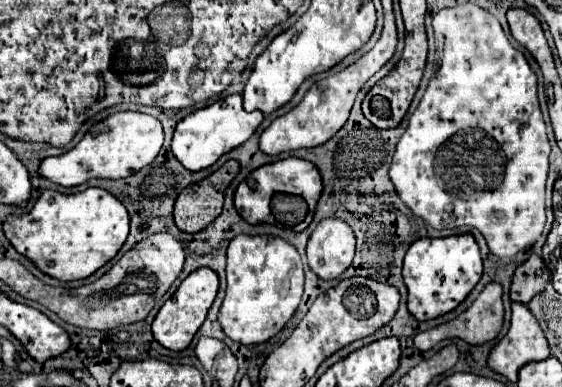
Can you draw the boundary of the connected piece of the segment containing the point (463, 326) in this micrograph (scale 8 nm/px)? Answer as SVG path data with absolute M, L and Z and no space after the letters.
M488 283L482 293L476 297L476 301L464 311L460 313L456 319L444 323L444 325L438 325L438 327L432 327L432 329L426 329L418 335L414 335L414 345L420 349L420 351L426 351L426 349L432 349L438 341L442 339L452 339L452 337L458 337L458 339L464 339L466 343L470 345L482 345L486 341L492 341L500 329L502 329L502 321L504 321L504 307L502 307L502 287L498 283Z

